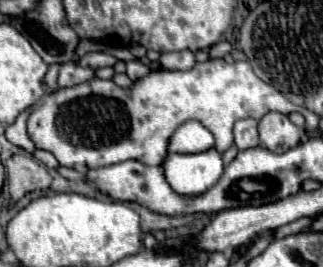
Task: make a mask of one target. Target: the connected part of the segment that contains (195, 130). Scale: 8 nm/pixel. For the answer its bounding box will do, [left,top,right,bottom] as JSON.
[168,120,214,154]

